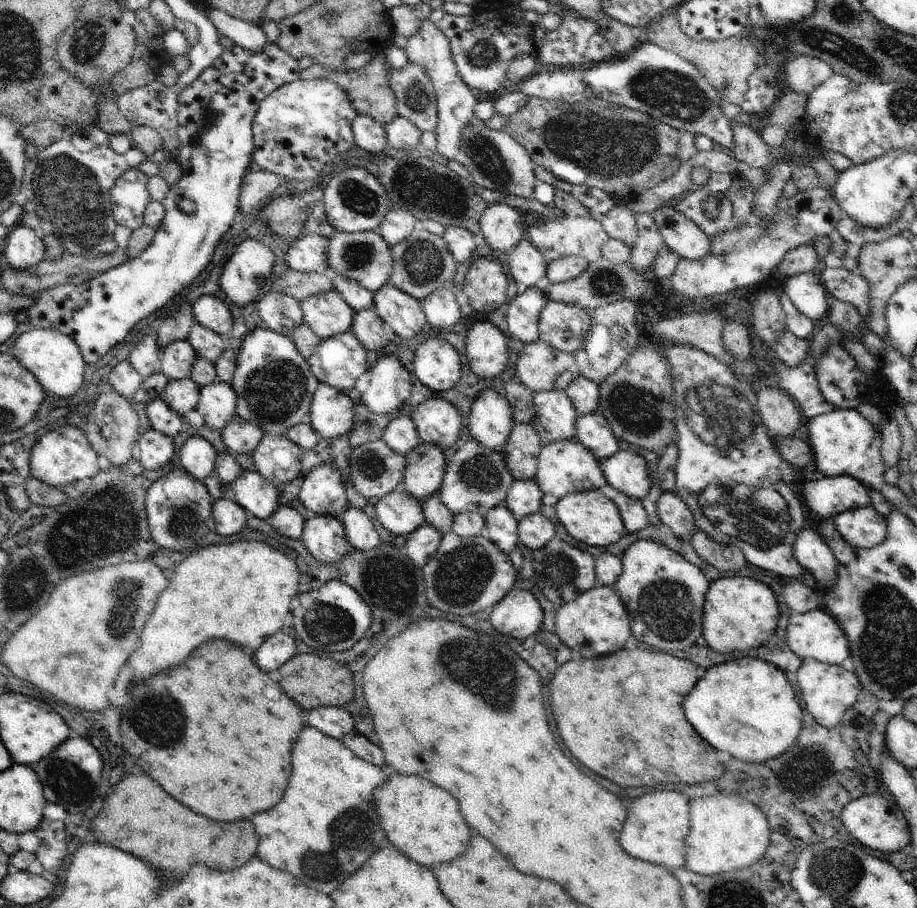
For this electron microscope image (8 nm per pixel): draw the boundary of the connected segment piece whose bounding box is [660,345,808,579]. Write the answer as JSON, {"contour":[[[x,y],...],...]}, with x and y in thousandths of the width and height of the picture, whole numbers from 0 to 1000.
{"contour":[[[752,380],[723,381],[720,389],[731,399],[737,421],[735,460],[742,500],[737,509],[736,542],[752,559],[760,584],[770,586],[787,601],[807,604],[817,621],[835,630],[844,630],[852,635],[881,637],[866,612],[868,590],[879,580],[875,552],[866,535],[867,518],[848,500],[842,480],[831,465],[824,427],[806,417],[788,400],[762,383]]]}

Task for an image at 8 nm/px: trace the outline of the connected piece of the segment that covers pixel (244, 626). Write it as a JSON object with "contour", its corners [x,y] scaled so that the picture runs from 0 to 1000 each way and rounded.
{"contour":[[[281,595],[230,599],[220,602],[214,610],[207,610],[201,619],[194,621],[181,648],[174,653],[166,678],[161,681],[155,695],[155,711],[142,722],[140,731],[144,736],[144,751],[157,751],[168,742],[201,731],[209,716],[236,703],[251,705],[262,714],[273,711],[273,716],[277,718],[288,705],[292,705],[292,700],[299,700],[308,694],[310,681],[317,674],[326,654],[328,634],[318,617],[314,617],[306,607]]]}

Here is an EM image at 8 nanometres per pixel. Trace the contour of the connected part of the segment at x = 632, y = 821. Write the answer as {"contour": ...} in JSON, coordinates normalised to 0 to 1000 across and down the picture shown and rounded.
{"contour":[[[713,870],[687,885],[676,932],[700,947],[722,952],[730,957],[746,954],[748,921],[752,912],[751,878],[734,870]]]}

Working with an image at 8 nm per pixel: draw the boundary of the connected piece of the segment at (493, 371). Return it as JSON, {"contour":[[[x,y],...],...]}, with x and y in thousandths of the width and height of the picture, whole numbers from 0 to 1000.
{"contour":[[[527,350],[513,359],[508,368],[508,394],[513,407],[526,416],[541,416],[554,404],[552,369]]]}

